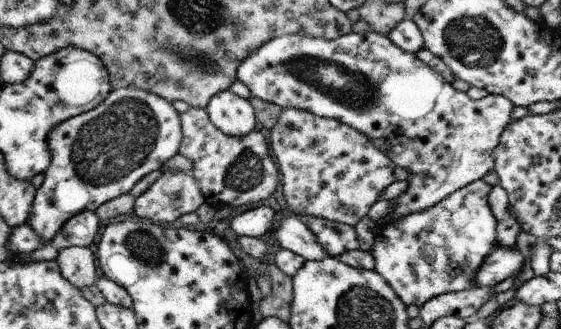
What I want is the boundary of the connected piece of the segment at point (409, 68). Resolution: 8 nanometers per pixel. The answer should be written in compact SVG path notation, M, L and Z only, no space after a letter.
M376 31L364 34L350 33L332 40L326 40L320 37L314 38L308 35L284 35L272 39L240 63L237 70L237 80L243 82L251 90L254 97L261 98L263 101L274 103L284 109L302 109L319 117L336 119L342 121L344 124L350 125L354 130L365 134L366 138L370 140L378 150L386 153L388 158L392 159L395 166L401 166L404 170L409 172L406 179L408 182L406 190L395 199L392 199L391 210L389 209L388 214L379 219L378 222L380 222L380 220L402 219L412 213L427 211L429 208L436 206L436 203L450 196L453 192L464 188L467 184L475 180L484 178L484 176L494 168L493 150L499 143L502 131L508 126L508 123L513 120L512 110L514 110L515 107L508 98L502 95L489 94L477 101L470 99L465 92L454 89L452 83L446 82L441 74L438 74L438 72L430 68L425 62L422 62L416 54L402 50L386 35L381 35Z

